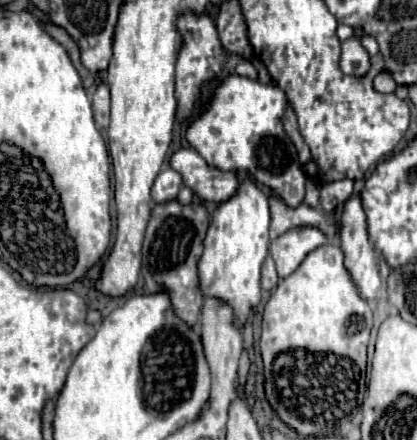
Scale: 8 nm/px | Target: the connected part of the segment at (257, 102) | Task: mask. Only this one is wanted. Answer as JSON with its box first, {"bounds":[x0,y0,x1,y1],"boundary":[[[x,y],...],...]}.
{"bounds":[186,73,306,207],"boundary":[[[232,73],[218,83],[218,87],[214,89],[214,93],[206,105],[206,111],[202,115],[198,115],[194,121],[190,121],[190,125],[186,129],[186,141],[206,159],[206,163],[210,167],[216,167],[222,171],[232,171],[236,165],[236,169],[250,173],[258,183],[270,187],[272,195],[276,199],[280,199],[284,205],[298,207],[304,201],[306,175],[302,173],[298,153],[282,127],[284,109],[286,109],[286,95],[280,87],[264,85],[260,81],[252,81],[248,77],[240,77],[240,75]]]}

